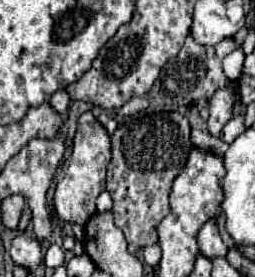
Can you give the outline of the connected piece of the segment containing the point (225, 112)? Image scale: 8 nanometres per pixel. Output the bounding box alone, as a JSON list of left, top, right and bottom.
[207,81,239,137]

